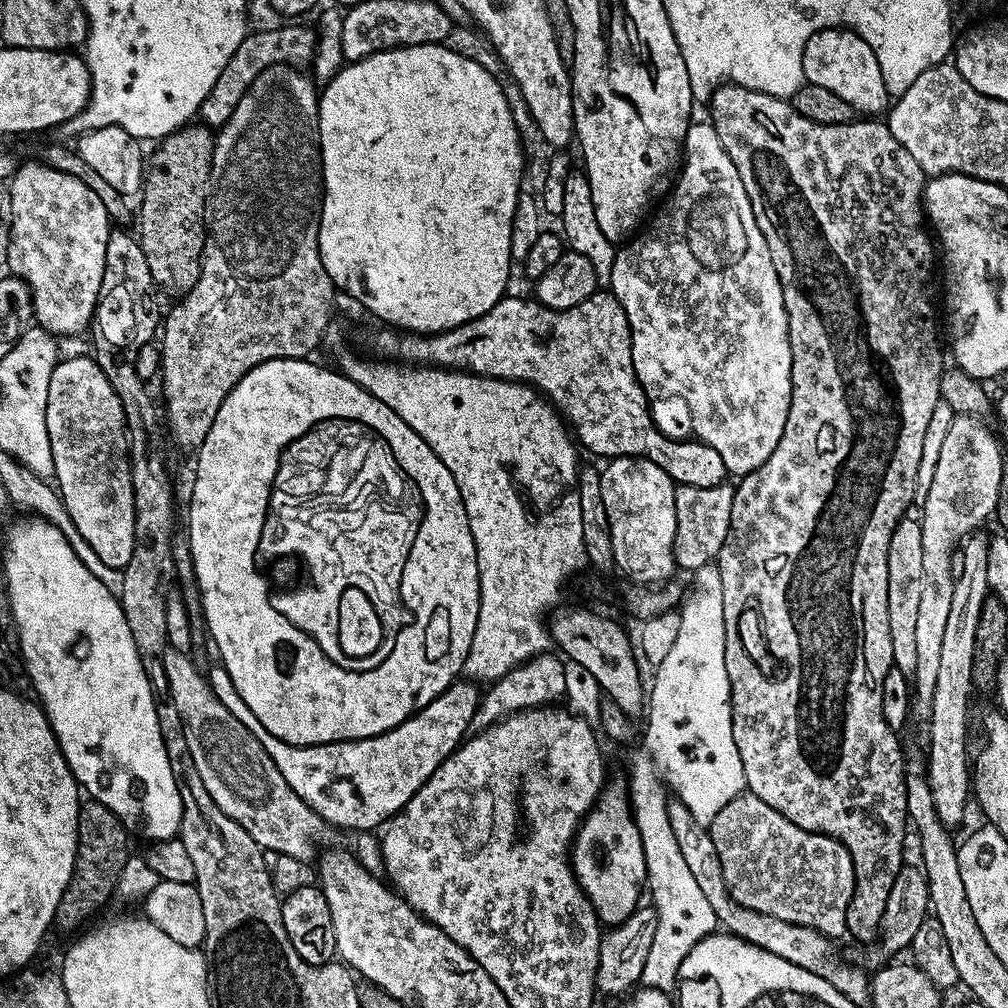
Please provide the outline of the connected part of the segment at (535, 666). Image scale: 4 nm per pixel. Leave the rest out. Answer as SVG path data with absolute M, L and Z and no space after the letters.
M549 650L542 653L541 656L530 658L525 664L511 668L506 674L502 674L502 678L491 681L487 688L480 704L476 707L476 713L470 725L473 733L480 732L483 728L489 728L504 717L511 716L513 712L519 712L529 707L548 706L556 702L556 699L560 700L566 690L564 660L555 651Z

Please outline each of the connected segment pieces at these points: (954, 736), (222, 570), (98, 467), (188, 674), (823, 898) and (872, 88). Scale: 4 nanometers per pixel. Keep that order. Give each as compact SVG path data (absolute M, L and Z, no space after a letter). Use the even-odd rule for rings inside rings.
M973 534L963 541L963 575L962 578L956 580L954 586L954 598L950 598L950 614L946 618L946 630L942 633L942 658L938 665L938 682L934 682L934 698L932 699L932 707L930 715L932 717L928 720L928 768L926 767L926 775L928 777L928 785L934 794L934 810L938 810L938 818L945 826L953 826L964 816L964 811L967 810L968 804L970 808L970 752L965 745L968 742L968 694L973 693L972 686L972 663L974 662L974 634L978 634L978 614L982 614L982 606L988 601L990 589L988 586L988 579L986 578L986 558L988 557L988 541L987 535Z
M308 358L302 360L267 360L251 368L238 382L238 386L234 386L234 390L230 390L230 394L226 394L222 406L218 406L218 414L214 414L210 434L206 434L202 446L194 456L194 459L196 459L196 481L192 484L192 501L188 504L188 529L186 529L188 545L192 551L192 561L196 571L196 585L200 588L200 601L204 607L206 632L211 643L213 640L216 643L217 650L220 651L219 663L230 674L237 694L242 698L242 702L246 702L246 706L250 706L256 721L282 742L297 744L303 748L308 744L336 744L339 740L365 740L398 727L403 720L407 720L409 716L413 716L415 712L425 708L434 698L442 695L463 673L464 659L470 650L470 642L474 638L474 630L480 613L478 560L476 559L474 538L470 534L470 522L466 518L466 506L464 504L412 504L412 500L426 500L426 498L402 498L402 496L406 496L406 492L402 492L402 486L396 486L396 468L398 466L402 470L406 468L406 472L424 472L426 466L440 462L438 457L433 456L432 451L424 447L424 441L402 424L397 416L393 416L392 411L386 408L380 400L371 399L367 392L359 388L357 384L352 383L349 376L343 374L328 376L326 369L312 368L312 362ZM352 522L366 522L366 526L370 526L370 528L354 528L354 526L350 526ZM330 526L350 526L350 530L338 534L338 540L336 540L336 530L340 530L340 528L334 528L334 536L332 536Z
M72 356L69 360L61 359L56 365L50 377L49 398L46 403L46 429L50 438L50 449L54 460L54 484L60 493L60 500L64 503L64 509L70 514L74 526L78 526L78 534L102 558L102 562L110 570L123 570L130 562L130 554L134 554L134 482L130 478L130 462L128 461L128 427L122 410L122 402L118 394L114 394L114 386L102 374L102 370L96 365L95 359L88 356Z
M176 646L169 647L164 654L164 665L168 699L178 710L178 718L182 718L186 746L190 746L190 758L194 758L194 770L198 770L198 775L206 786L206 794L210 794L218 810L238 822L238 826L242 826L242 830L246 830L246 834L250 834L250 838L254 838L260 848L272 854L290 854L292 858L311 861L312 847L315 846L320 831L325 831L326 828L323 818L305 800L298 798L298 794L294 794L290 782L282 778L282 770L274 766L274 758L266 754L262 742L258 742L258 738L254 738L254 734L246 730L246 726L242 726L242 722L238 722L238 718L234 718L226 706L222 706L222 702L218 702L205 675L196 669L195 662L186 653L179 652Z
M747 790L733 795L726 802L726 806L718 810L710 825L710 831L733 903L748 907L758 914L781 919L782 922L812 927L831 938L840 935L843 937L847 933L846 910L856 889L856 879L854 862L846 846L820 832L807 832L802 830L802 826L794 826L790 818L778 814L774 806L766 806L762 798Z
M837 26L814 33L804 47L802 70L807 83L838 94L858 114L880 114L889 107L890 97L886 82L882 82L878 58L874 58L872 47L851 28Z

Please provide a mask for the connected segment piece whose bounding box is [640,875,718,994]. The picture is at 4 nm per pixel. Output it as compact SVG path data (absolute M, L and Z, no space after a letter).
M693 875L660 876L660 880L676 880L676 884L646 884L647 891L652 895L651 907L656 910L656 929L654 942L650 942L650 954L646 954L646 966L642 966L640 984L672 994L675 993L676 982L680 979L682 958L690 954L697 942L713 935L718 923L713 907L705 899Z

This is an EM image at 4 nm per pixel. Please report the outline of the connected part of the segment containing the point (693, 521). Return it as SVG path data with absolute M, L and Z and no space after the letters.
M731 483L715 484L709 488L702 486L679 485L674 494L674 546L672 553L676 559L677 569L695 570L713 563L726 542L730 530L730 506L734 502L734 488Z

